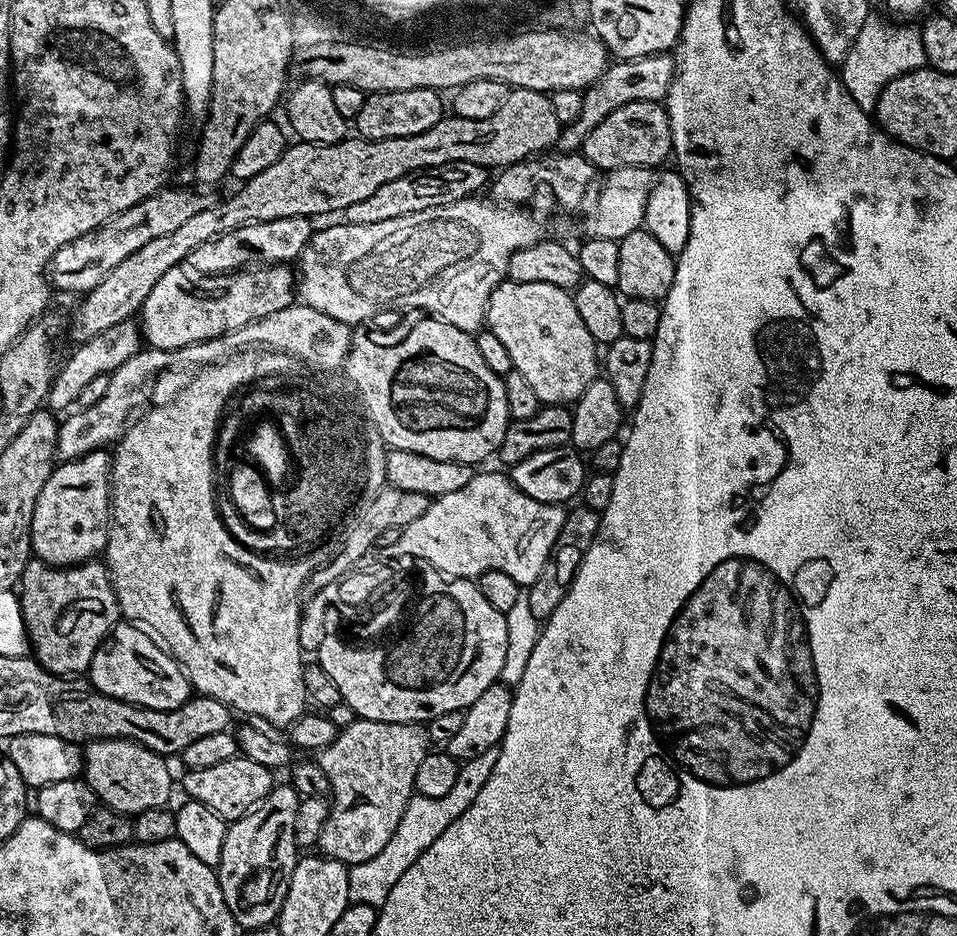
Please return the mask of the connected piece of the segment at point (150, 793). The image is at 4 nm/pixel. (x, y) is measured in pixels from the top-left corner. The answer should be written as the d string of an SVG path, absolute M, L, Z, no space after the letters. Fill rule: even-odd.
M106 738L105 740L89 740L83 745L84 766L83 779L94 790L97 801L105 808L113 808L119 812L135 814L142 810L154 810L165 807L172 796L172 772L168 769L169 761L159 756L154 750L142 746L133 740L122 738Z

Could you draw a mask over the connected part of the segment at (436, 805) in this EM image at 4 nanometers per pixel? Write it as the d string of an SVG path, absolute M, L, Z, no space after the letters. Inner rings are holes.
M495 747L486 750L486 754L478 754L478 758L463 761L458 782L454 782L454 787L444 797L426 798L414 794L408 799L402 822L398 822L398 830L394 830L390 842L386 842L386 846L382 846L382 850L378 850L374 858L349 867L351 903L369 904L370 907L379 909L380 905L386 902L386 898L390 898L394 882L398 882L398 878L402 878L402 874L406 874L406 870L410 870L414 862L418 862L418 858L427 848L438 842L442 830L446 830L446 826L450 826L454 818L462 818L462 814L466 814L470 802L474 802L474 798L478 798L478 793L482 791L482 786L486 786L486 778L490 778L494 762L498 762L499 753L499 747Z

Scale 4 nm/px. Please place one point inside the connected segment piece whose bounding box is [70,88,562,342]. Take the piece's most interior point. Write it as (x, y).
(310, 180)

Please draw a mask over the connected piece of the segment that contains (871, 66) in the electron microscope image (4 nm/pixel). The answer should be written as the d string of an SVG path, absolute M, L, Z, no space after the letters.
M872 18L865 28L858 30L858 38L854 38L854 46L850 46L838 72L850 98L854 98L854 102L858 102L858 106L862 106L866 113L871 113L875 109L876 97L885 84L902 75L906 71L906 66L920 66L926 60L920 28L911 28L908 25L911 23L908 22L888 20Z

